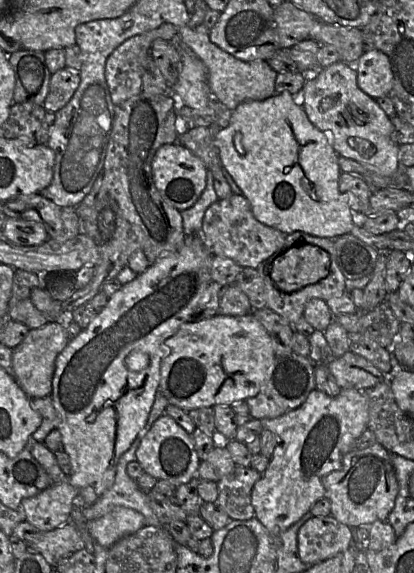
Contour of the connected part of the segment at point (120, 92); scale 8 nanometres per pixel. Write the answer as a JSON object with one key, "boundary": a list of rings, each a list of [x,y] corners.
{"boundary":[[[164,23],[125,40],[109,55],[105,64],[105,78],[114,105],[142,92],[142,75],[152,42],[157,38],[171,40],[176,37],[177,31],[175,25]]]}

